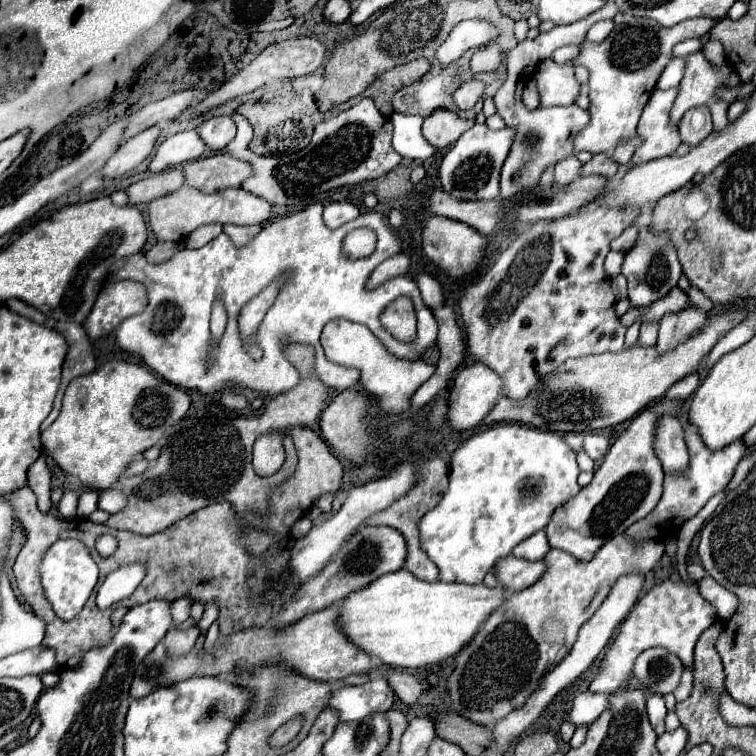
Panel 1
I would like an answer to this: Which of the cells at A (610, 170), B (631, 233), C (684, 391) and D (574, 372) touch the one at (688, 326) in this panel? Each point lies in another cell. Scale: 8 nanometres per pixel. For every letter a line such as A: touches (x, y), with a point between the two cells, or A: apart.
A: apart
B: apart
C: apart
D: touches (681, 342)

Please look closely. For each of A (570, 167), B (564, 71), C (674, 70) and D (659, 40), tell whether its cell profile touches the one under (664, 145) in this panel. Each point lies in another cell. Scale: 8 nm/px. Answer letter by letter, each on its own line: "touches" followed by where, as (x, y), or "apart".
A: apart
B: apart
C: touches (666, 88)
D: touches (642, 111)

